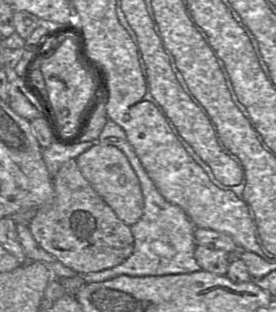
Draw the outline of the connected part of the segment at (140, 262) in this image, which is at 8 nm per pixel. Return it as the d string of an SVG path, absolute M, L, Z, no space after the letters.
M108 118L100 133L98 142L117 147L127 157L141 186L143 195L143 212L138 221L130 225L130 230L134 238L134 246L131 255L121 264L112 268L58 279L67 293L76 293L85 283L100 282L121 274L130 276L159 276L188 274L201 270L194 256L197 246L194 235L196 228L194 222L181 207L168 202L160 194L142 166L132 145L129 143L123 128Z

